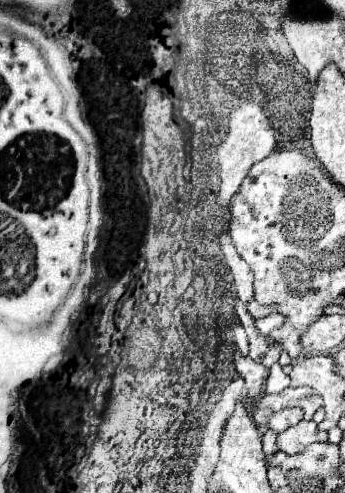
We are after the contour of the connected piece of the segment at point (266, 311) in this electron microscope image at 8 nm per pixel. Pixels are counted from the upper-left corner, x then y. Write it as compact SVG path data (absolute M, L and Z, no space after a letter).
M253 300L250 302L250 305L248 305L247 311L255 320L257 320L271 314L274 308L275 308L274 304L266 307L266 306L260 305L256 300Z

